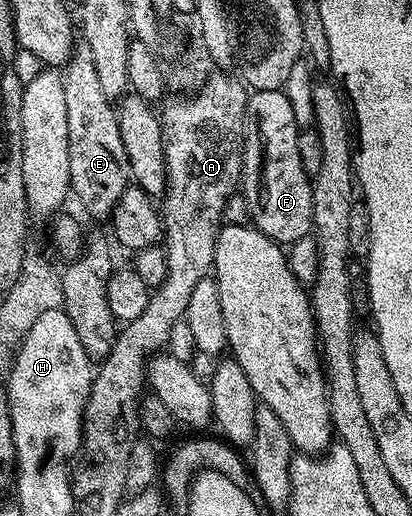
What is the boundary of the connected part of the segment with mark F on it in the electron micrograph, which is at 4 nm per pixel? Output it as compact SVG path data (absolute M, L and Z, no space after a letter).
M282 88L251 91L248 112L258 127L258 140L262 143L262 213L256 227L269 240L279 246L294 244L311 235L312 180L304 170L300 158L298 133L299 117L294 115L292 102Z

